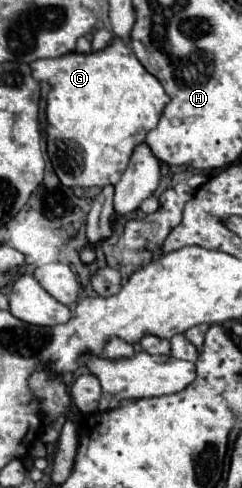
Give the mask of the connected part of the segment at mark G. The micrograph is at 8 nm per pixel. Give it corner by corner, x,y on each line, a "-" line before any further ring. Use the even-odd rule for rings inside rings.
121,41
113,43
97,53
67,53
55,59
37,59
31,63
33,73
51,75
51,91
47,95
47,153
53,161
55,173
65,187
105,187
115,185
127,169
131,151
145,141
145,135
157,125
163,107
169,103
169,95
161,83
145,71
135,53

